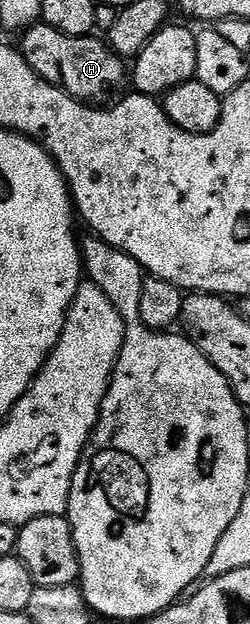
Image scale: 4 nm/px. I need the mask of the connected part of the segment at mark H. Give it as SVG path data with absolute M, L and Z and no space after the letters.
M38 22L22 32L21 53L25 61L40 77L68 91L80 101L103 101L110 91L125 83L125 63L102 38L76 37L53 29L45 22Z

